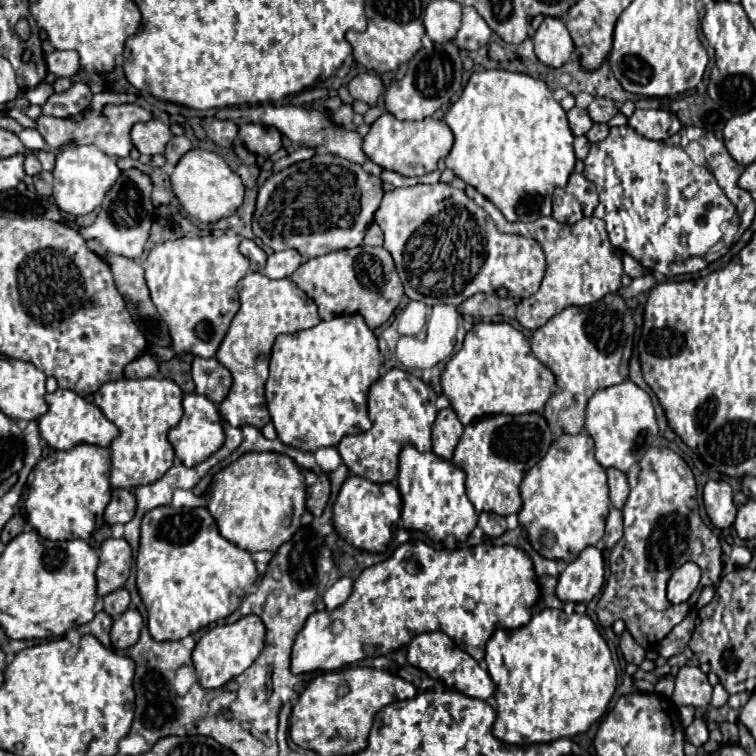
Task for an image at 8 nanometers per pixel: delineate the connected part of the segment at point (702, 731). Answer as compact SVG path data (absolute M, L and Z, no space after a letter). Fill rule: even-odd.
M695 719L687 729L685 729L685 737L687 741L691 741L695 747L701 747L707 737L709 737L709 731L707 731L707 721L705 719Z

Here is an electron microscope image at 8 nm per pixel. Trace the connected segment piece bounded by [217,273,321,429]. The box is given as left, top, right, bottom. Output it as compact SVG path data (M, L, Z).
M249 273L237 283L237 293L241 307L217 351L219 363L223 363L233 375L233 387L219 405L219 411L221 417L233 427L253 425L261 429L271 421L265 403L265 381L269 375L269 357L275 337L315 327L321 319L313 299L309 299L307 293L301 291L291 279L273 281L261 273Z

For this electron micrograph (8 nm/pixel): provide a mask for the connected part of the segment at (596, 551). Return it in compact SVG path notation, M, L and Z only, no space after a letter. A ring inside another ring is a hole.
M585 547L581 555L559 575L557 597L561 601L589 603L605 583L605 561L599 547Z

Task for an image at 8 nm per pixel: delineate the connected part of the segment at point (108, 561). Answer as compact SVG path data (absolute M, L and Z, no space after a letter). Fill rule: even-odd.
M111 537L111 539L103 541L99 559L101 559L101 563L97 569L97 593L99 593L99 597L105 597L125 585L125 581L131 573L133 553L125 539Z

